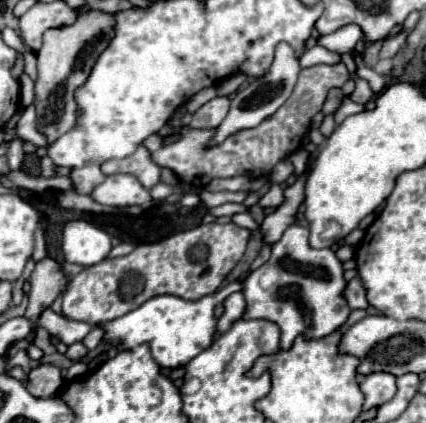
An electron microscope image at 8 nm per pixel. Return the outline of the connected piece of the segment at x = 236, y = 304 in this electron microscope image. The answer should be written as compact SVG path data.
M234 292L224 300L224 314L222 318L218 318L218 334L224 334L232 322L242 318L242 312L246 308L246 302L242 298L242 292Z

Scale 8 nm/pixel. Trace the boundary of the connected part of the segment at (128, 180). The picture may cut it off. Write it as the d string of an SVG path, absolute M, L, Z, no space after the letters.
M132 174L106 176L106 180L102 184L98 184L92 190L90 196L96 202L106 204L106 206L132 206L132 204L138 204L138 206L150 208L154 204L154 200L150 198L150 192Z

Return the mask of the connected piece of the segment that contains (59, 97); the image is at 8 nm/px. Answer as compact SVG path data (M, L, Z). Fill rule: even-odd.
M90 8L78 10L78 20L72 26L54 28L44 34L44 44L38 50L38 78L34 88L34 106L36 106L36 128L48 138L48 146L54 144L70 128L74 128L76 124L74 90L86 82L96 58L108 46L112 36L114 36L114 14L96 12Z

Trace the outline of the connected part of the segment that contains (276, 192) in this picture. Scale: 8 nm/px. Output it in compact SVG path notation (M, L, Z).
M272 184L272 188L268 190L268 194L258 202L262 208L266 208L266 210L274 210L274 208L278 208L280 204L284 202L284 192L282 192L282 186L278 186L278 184Z

